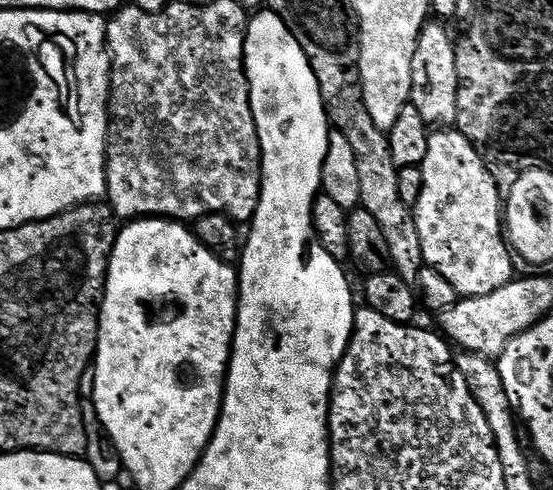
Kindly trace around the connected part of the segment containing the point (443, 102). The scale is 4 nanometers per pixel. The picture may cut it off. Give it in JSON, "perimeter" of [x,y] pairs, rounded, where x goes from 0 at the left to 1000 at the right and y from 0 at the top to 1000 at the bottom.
{"perimeter":[[[788,41],[776,43],[767,55],[767,63],[756,73],[752,84],[752,96],[749,98],[749,139],[745,141],[745,198],[741,202],[741,214],[749,220],[756,220],[756,231],[763,235],[763,245],[774,249],[776,259],[781,261],[810,261],[819,255],[828,237],[828,139],[825,137],[825,86],[821,78],[816,78],[807,63],[801,61],[797,47]]]}

